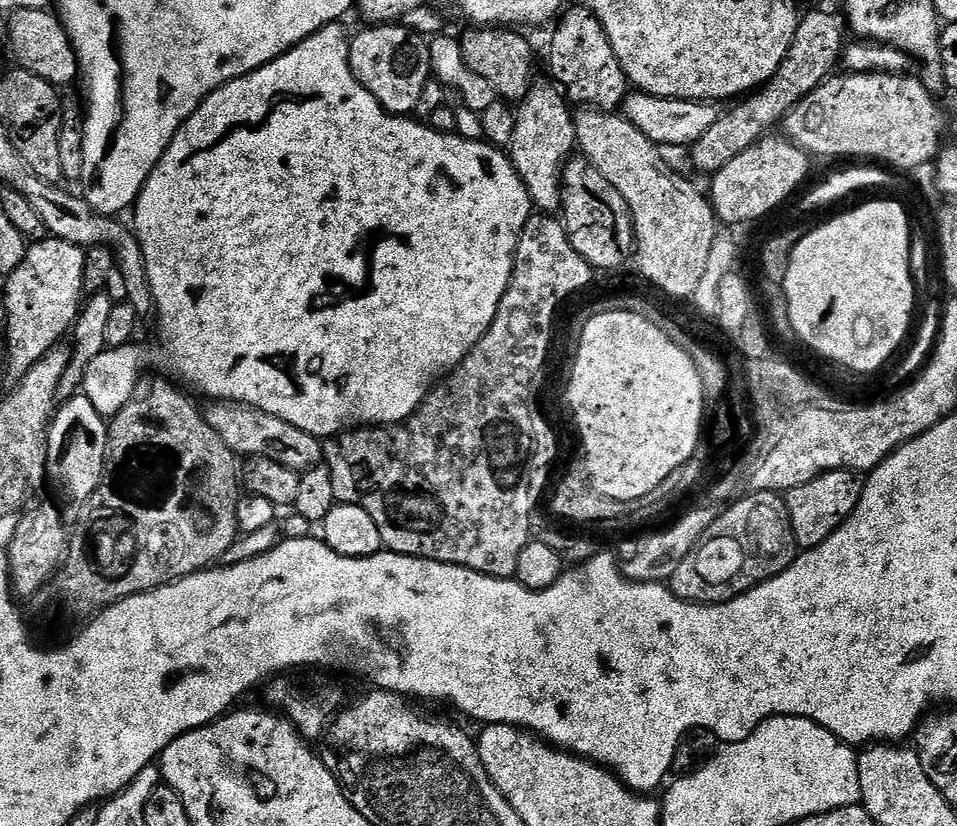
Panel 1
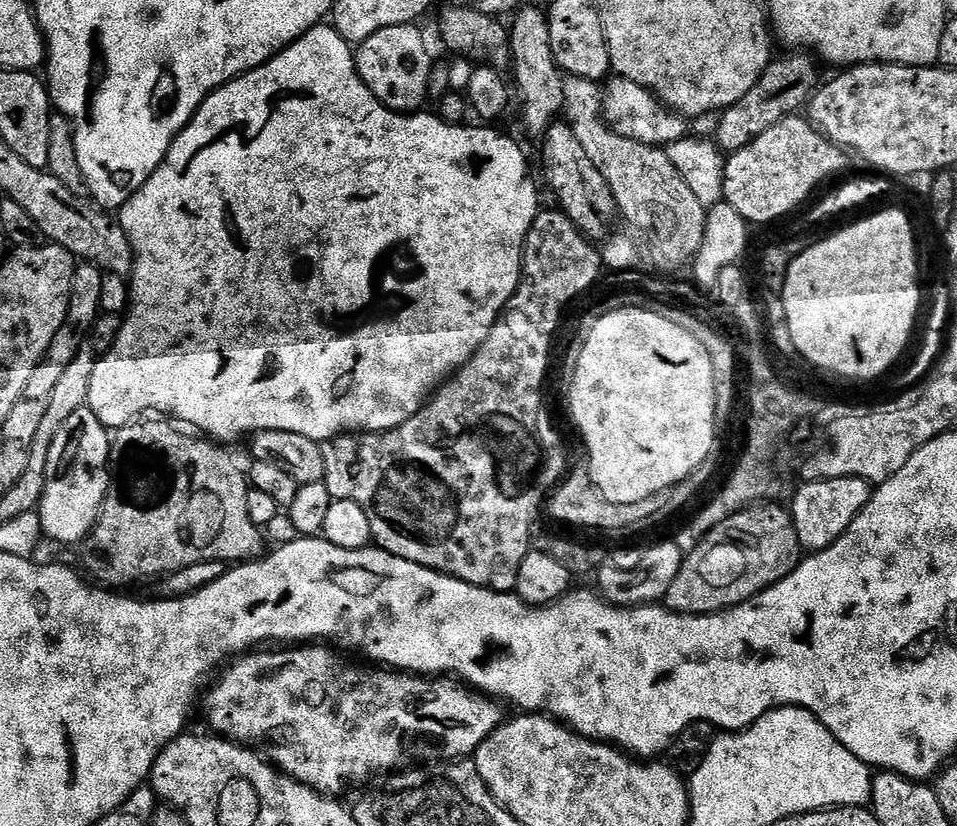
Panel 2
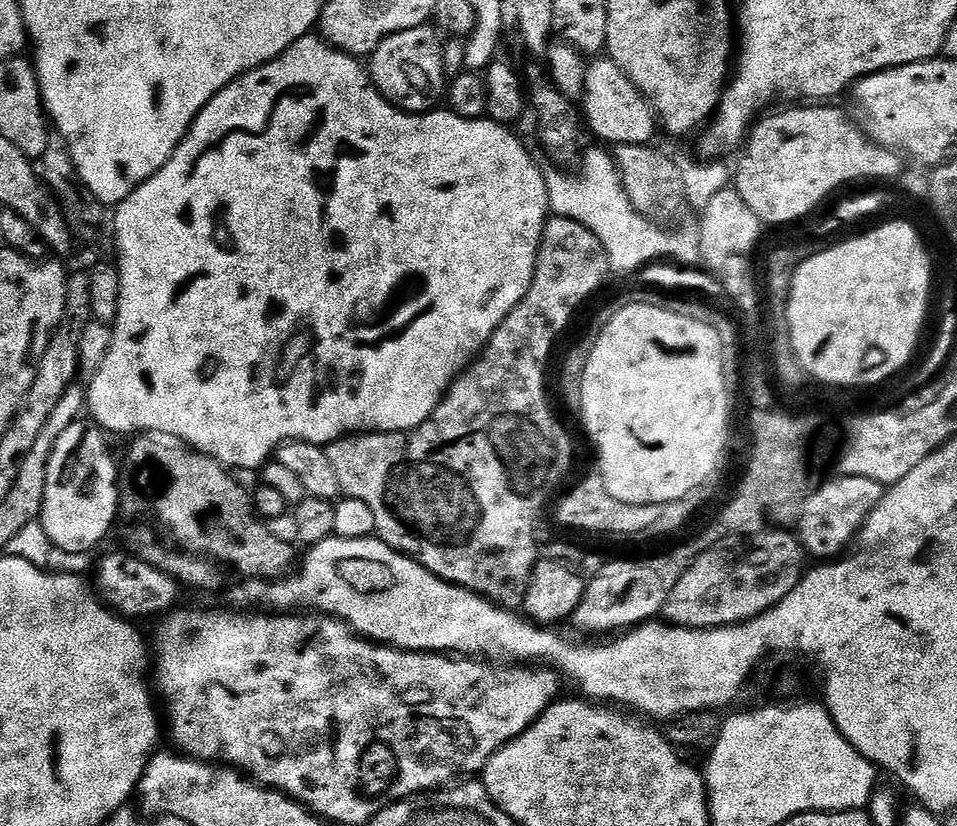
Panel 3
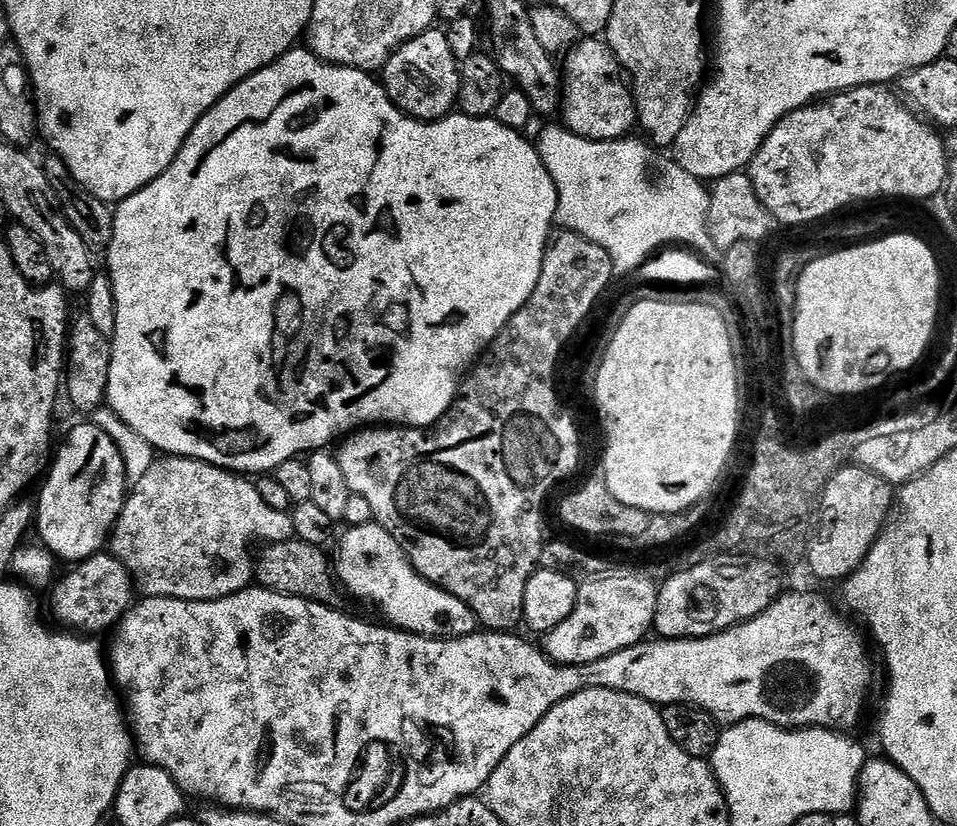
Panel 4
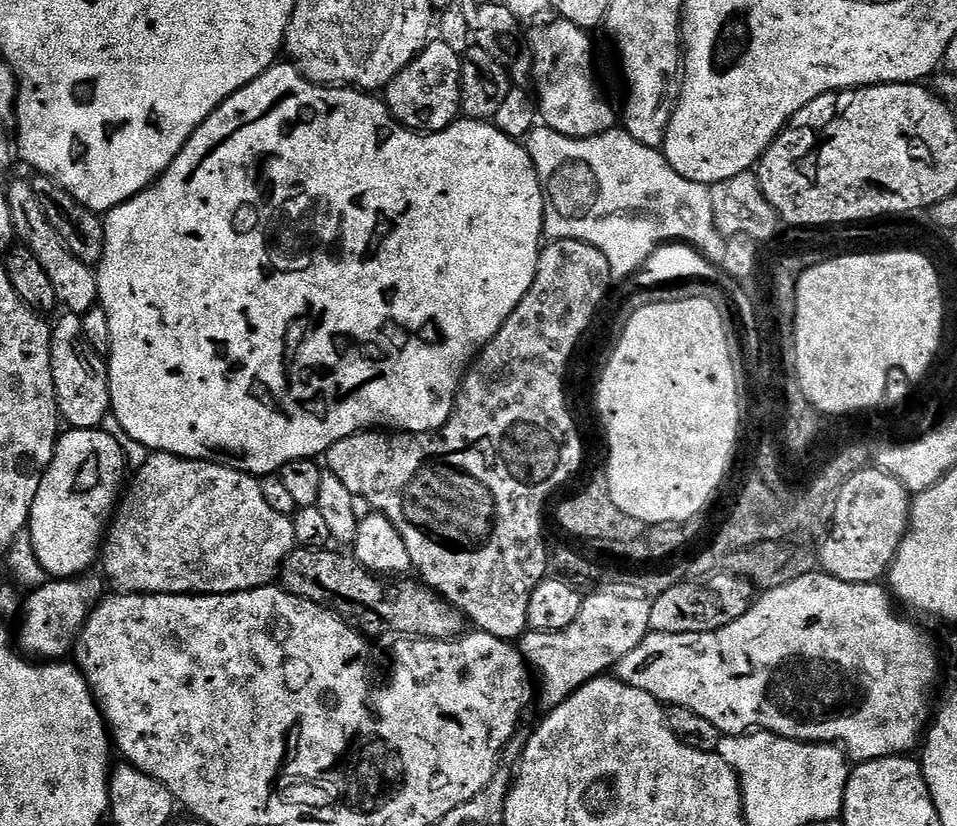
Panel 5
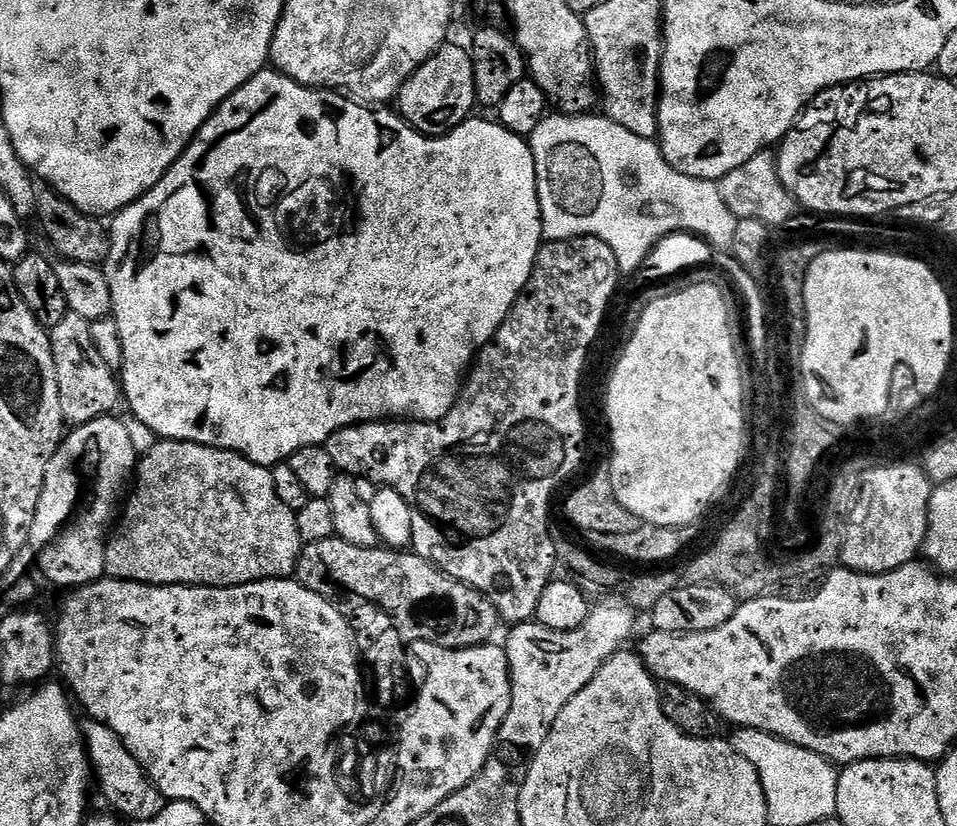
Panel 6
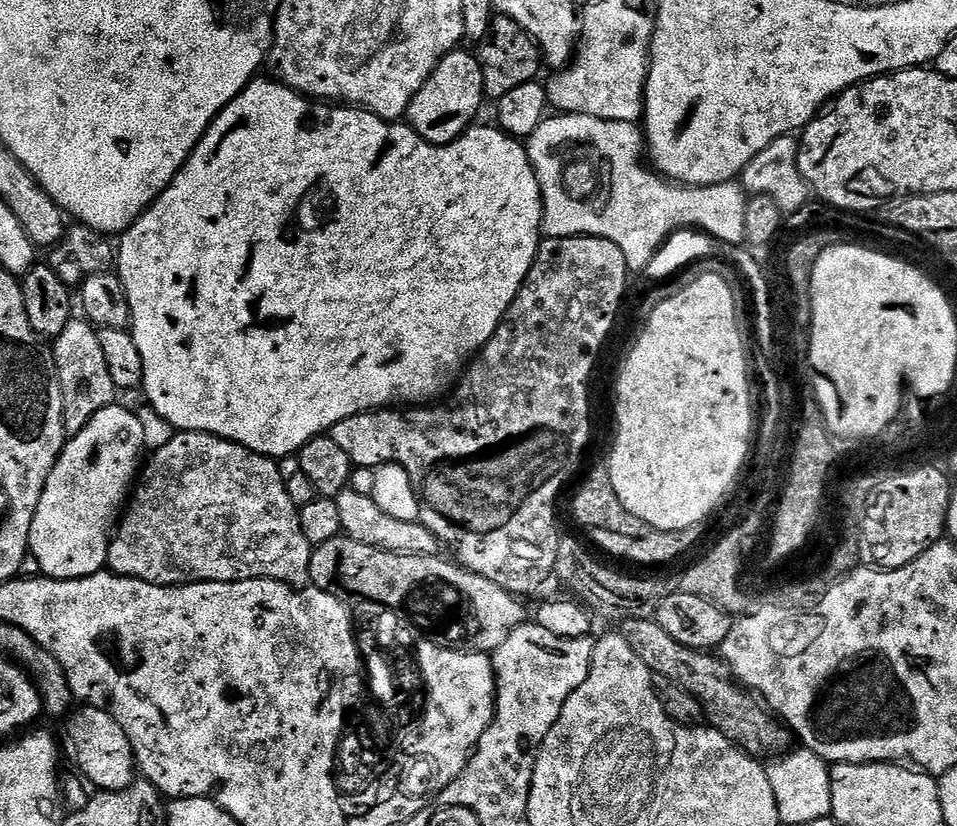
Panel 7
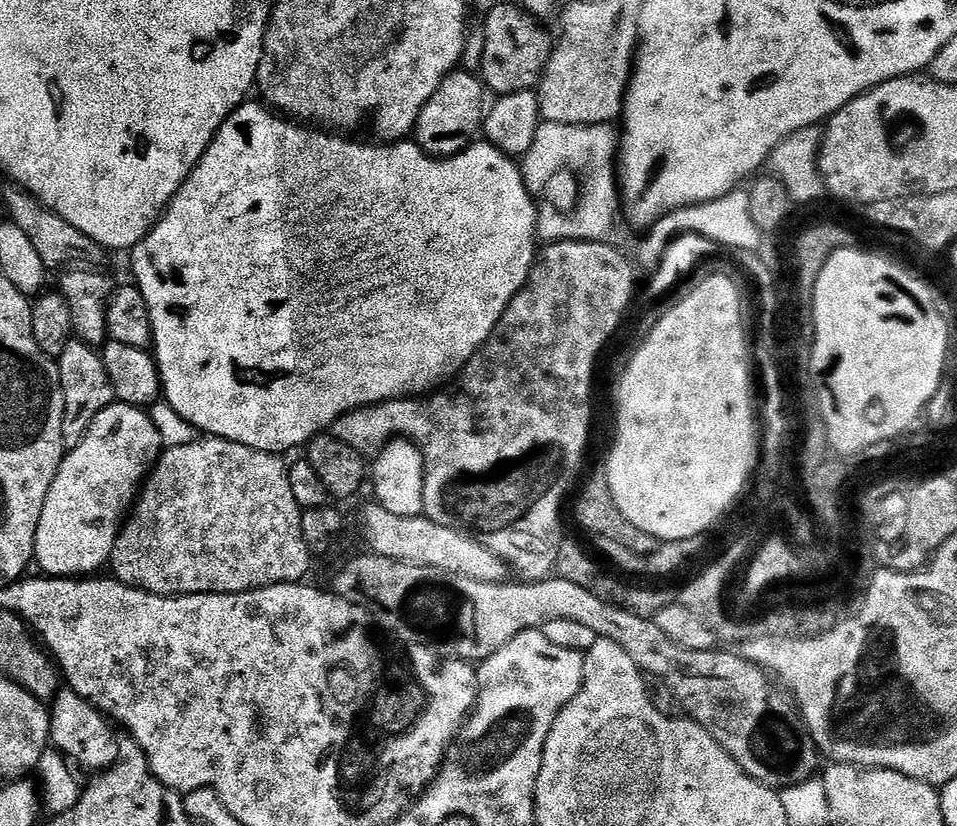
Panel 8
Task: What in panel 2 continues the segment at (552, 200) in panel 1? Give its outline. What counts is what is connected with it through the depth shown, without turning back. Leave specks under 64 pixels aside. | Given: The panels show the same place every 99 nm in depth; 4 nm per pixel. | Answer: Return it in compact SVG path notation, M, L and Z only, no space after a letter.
M521 7L515 13L516 21L510 24L512 34L512 62L516 68L516 84L518 100L524 103L524 124L528 132L536 138L543 137L551 124L557 123L564 111L564 78L554 58L554 50L550 50L550 26L548 14L543 7Z

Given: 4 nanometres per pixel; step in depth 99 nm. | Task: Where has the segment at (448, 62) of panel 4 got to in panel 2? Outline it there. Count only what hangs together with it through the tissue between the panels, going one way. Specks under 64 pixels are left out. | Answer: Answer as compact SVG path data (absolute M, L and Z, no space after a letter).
M415 23L390 26L370 34L355 49L356 72L362 82L380 99L385 107L400 113L415 113L425 107L428 83L434 57L428 53L428 44Z

